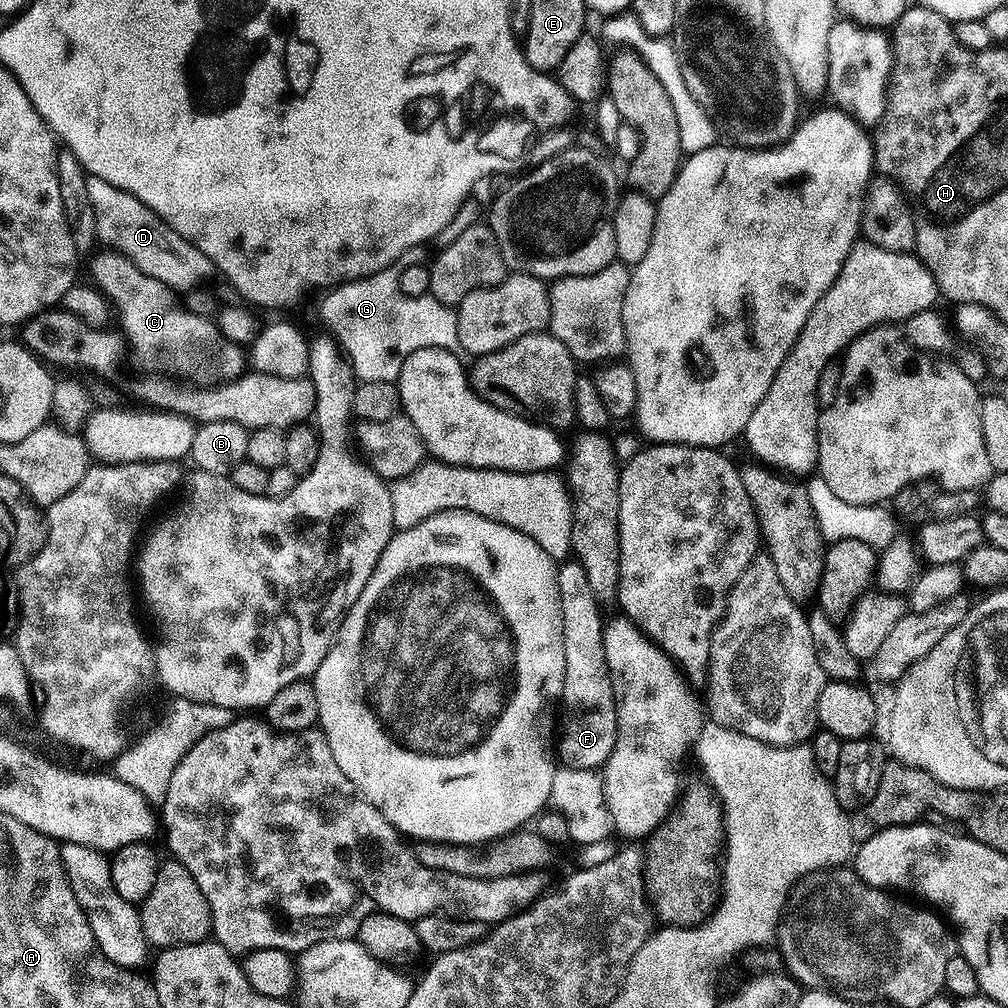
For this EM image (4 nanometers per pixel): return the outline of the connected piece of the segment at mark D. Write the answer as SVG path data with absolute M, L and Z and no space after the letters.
M89 176L86 191L90 194L90 206L94 206L94 222L96 235L101 245L107 246L113 252L120 252L142 274L150 278L158 278L168 288L177 294L199 289L208 275L213 275L214 269L210 258L198 250L186 238L179 236L154 210L147 208L134 194L126 190L118 190L118 186L110 186L110 182L102 182L102 178Z

